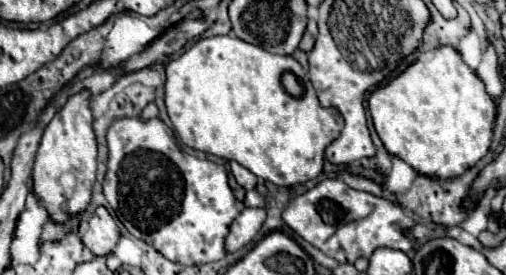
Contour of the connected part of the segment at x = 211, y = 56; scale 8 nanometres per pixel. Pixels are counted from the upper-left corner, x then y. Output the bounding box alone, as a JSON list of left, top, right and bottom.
[164,35,344,187]

